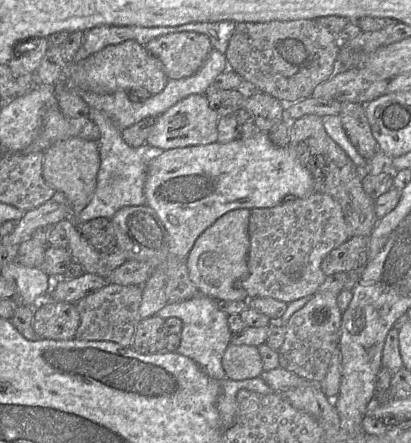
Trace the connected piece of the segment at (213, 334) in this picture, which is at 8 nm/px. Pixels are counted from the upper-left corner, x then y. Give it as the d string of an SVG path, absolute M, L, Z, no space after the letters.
M196 296L179 303L167 303L157 313L164 320L176 317L182 320L181 342L177 353L192 359L208 376L224 380L227 374L222 365L222 357L231 342L233 333L228 326L228 314L218 308L217 301L208 296Z

